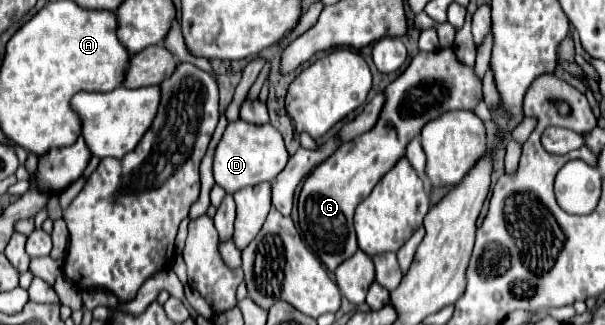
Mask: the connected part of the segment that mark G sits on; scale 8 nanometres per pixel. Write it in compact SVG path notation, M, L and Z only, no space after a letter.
M442 48L438 52L418 52L408 64L408 68L386 88L386 104L376 126L356 136L354 140L344 142L328 160L324 160L322 164L314 168L314 172L304 180L304 186L298 198L298 216L300 216L298 224L310 250L324 262L324 266L330 272L334 272L338 264L342 264L356 252L358 244L356 244L356 232L354 232L354 220L352 220L354 210L372 192L376 182L398 162L408 142L420 134L426 122L438 118L440 112L472 110L480 98L482 98L482 82L474 76L472 68L458 64L452 48Z

